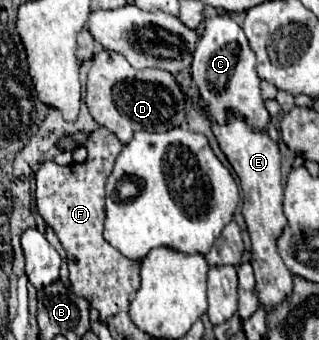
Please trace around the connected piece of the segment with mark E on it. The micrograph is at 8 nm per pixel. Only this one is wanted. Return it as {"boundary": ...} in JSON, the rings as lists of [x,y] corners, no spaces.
{"boundary":[[[212,121],[212,131],[220,143],[220,149],[230,159],[242,191],[244,191],[244,219],[252,239],[252,267],[256,277],[256,295],[260,307],[270,313],[292,293],[292,273],[286,269],[276,241],[288,225],[282,213],[282,175],[280,175],[280,151],[278,145],[268,137],[268,133],[254,133],[246,121],[230,121],[230,125],[218,125]]]}

